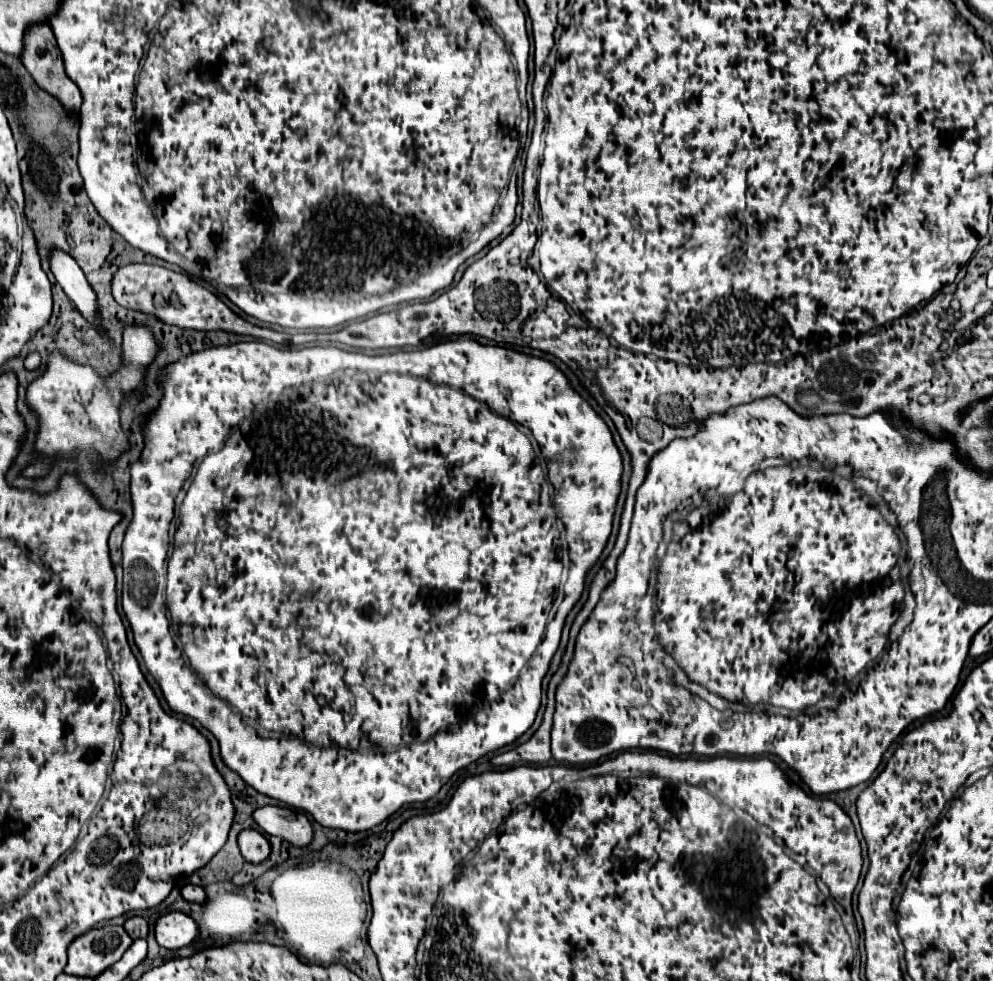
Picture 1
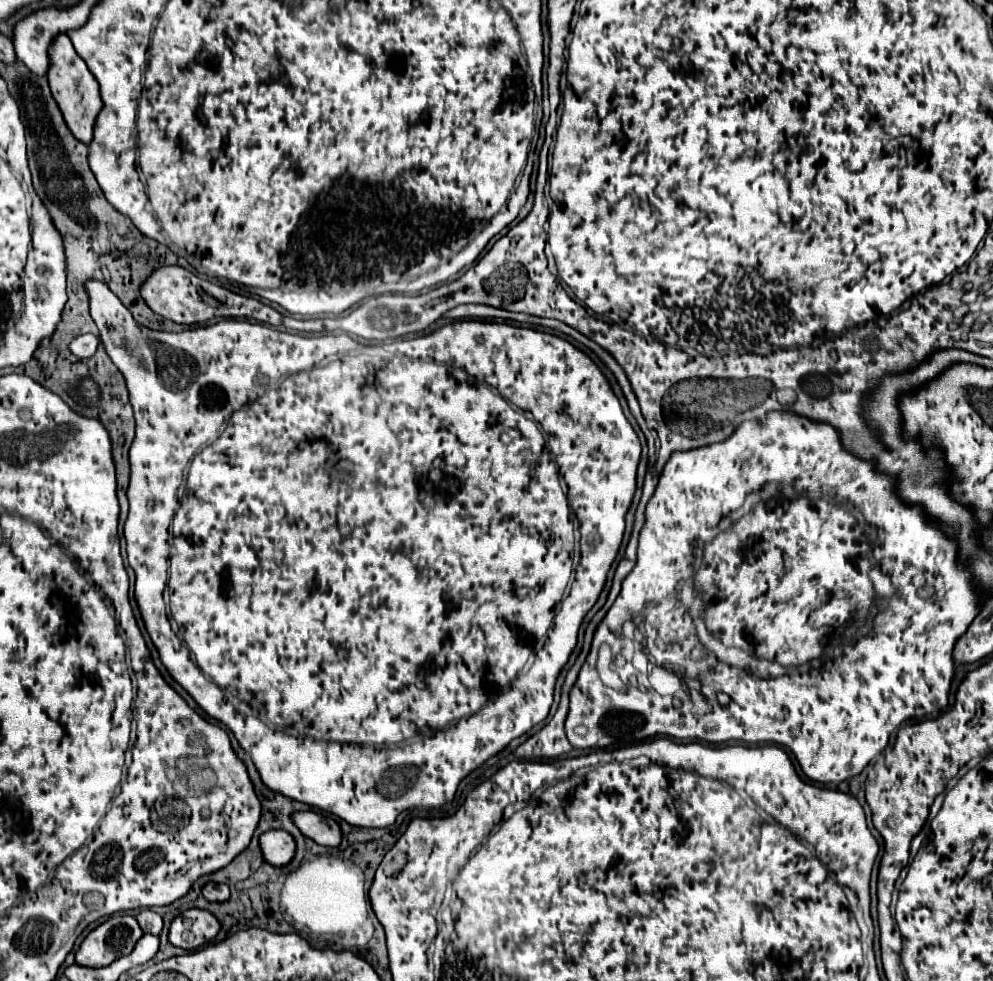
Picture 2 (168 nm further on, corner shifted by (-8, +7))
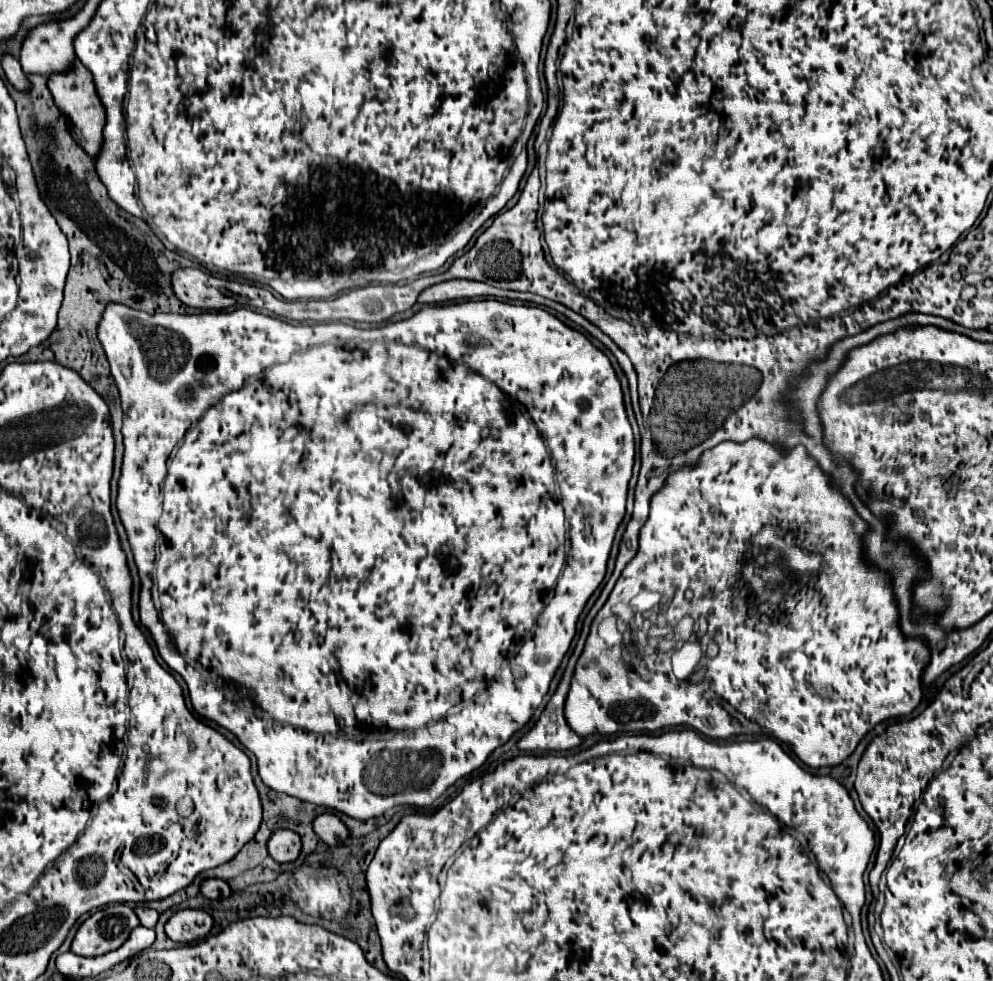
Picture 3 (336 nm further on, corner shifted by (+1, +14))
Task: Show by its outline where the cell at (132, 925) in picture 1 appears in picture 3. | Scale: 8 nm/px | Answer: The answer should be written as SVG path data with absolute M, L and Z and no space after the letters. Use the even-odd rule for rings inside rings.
M136 906L134 912L140 918L142 926L146 926L146 928L154 928L156 926L156 922L158 922L158 912L156 910L150 910L146 906Z

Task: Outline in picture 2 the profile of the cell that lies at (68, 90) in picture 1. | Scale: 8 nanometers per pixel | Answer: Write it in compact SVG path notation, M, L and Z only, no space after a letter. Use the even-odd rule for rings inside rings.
M59 33L59 37L55 37L55 41L49 47L49 87L51 93L65 117L67 127L71 129L71 133L83 141L85 145L91 143L93 139L93 125L95 125L95 117L101 111L101 97L99 97L99 85L95 81L95 77L91 75L91 71L87 69L85 61L75 53L71 41L67 35Z

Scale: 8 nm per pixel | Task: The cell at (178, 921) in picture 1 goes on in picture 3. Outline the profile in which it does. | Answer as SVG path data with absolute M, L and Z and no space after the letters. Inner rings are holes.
M180 910L168 920L166 934L172 942L188 944L206 938L206 934L212 930L212 924L212 916L204 910Z

